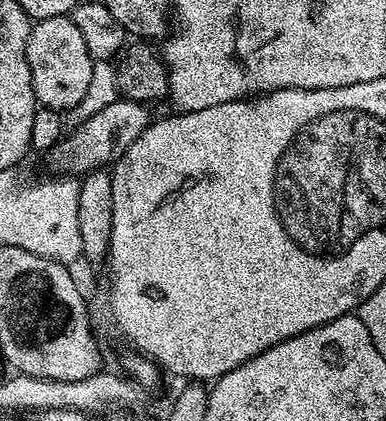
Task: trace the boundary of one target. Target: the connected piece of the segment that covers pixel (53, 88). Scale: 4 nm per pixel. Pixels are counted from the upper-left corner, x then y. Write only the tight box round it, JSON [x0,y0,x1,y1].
[27,16,93,110]

